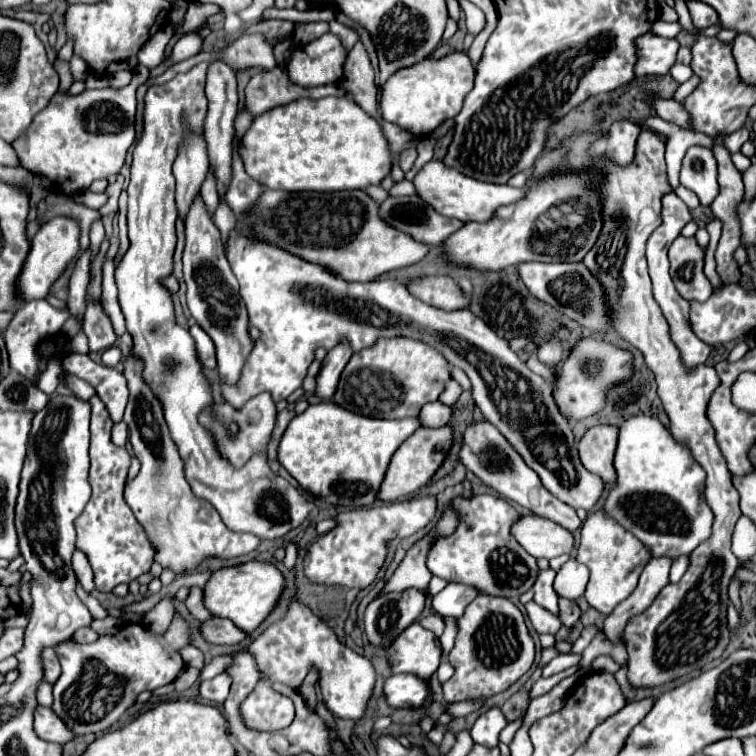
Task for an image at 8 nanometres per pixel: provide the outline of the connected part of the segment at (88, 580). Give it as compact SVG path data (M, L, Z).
M79 550L73 552L73 570L75 570L77 580L79 580L79 584L83 586L83 590L85 590L85 592L91 592L91 590L95 588L95 586L93 586L93 570L91 570L89 560L87 560Z

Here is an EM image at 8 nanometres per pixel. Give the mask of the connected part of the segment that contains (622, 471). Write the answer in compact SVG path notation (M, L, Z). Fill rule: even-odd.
M633 416L619 426L615 470L617 484L611 490L603 510L609 512L623 528L633 532L651 550L653 556L669 556L675 560L681 554L691 554L701 542L711 536L713 512L709 510L701 494L705 472L693 460L689 450L677 444L671 432L655 416Z

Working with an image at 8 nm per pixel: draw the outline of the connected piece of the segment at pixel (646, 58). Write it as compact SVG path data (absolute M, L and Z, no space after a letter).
M645 34L637 40L639 60L635 74L649 76L649 74L669 74L671 66L677 60L679 42L675 38L663 38L655 34Z

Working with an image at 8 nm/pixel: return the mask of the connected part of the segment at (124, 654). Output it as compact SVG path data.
M179 616L173 618L165 634L153 634L143 624L123 624L119 634L99 636L99 640L95 640L93 644L77 644L73 642L73 638L57 644L55 652L61 664L61 676L57 684L53 684L53 712L57 712L61 720L65 720L67 728L73 730L75 736L99 734L109 730L123 716L123 712L135 704L137 696L143 690L155 690L177 678L177 674L185 666L179 656L179 648L183 648L185 644L189 644L189 626Z

